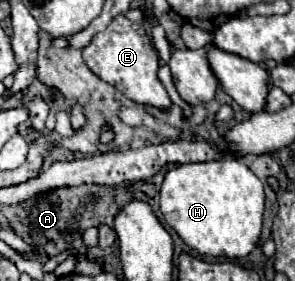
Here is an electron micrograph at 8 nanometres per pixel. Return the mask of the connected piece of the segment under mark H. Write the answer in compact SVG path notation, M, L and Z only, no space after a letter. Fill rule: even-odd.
M224 157L170 169L160 191L160 211L180 239L200 255L240 259L260 241L264 199L262 181L240 159Z

